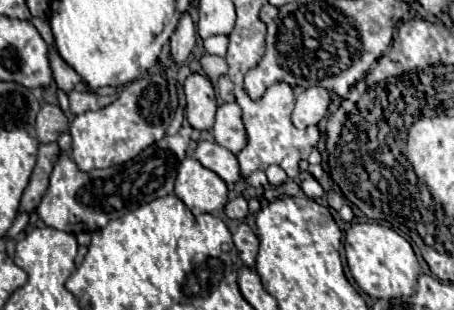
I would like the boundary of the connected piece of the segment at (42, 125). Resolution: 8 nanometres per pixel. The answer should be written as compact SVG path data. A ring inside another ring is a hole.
M45 103L37 115L37 125L35 125L37 139L41 143L53 143L67 129L69 129L69 121L63 115L61 107L53 103Z

